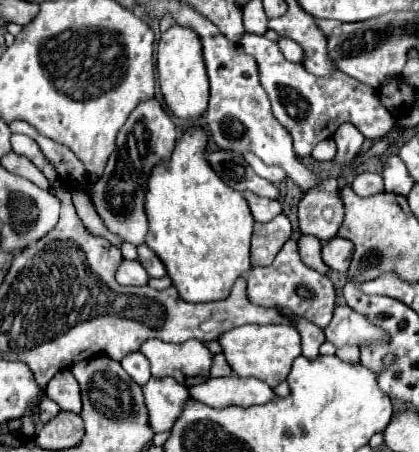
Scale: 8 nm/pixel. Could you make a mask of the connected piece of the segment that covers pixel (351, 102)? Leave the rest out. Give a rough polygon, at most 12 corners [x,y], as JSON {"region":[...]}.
{"region":[[243,33],[297,157],[343,123],[369,141],[395,117],[341,71],[315,77],[277,43]]}

